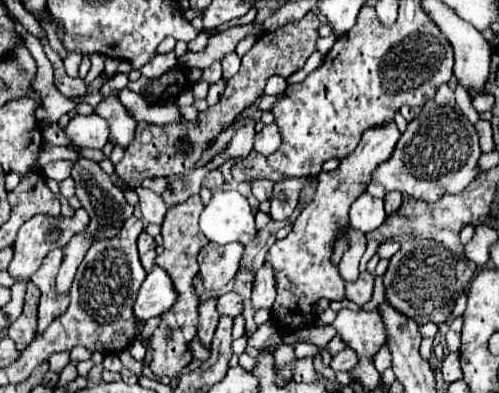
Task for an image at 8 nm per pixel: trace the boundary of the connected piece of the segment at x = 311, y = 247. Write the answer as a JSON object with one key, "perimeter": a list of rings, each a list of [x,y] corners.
{"perimeter":[[[385,122],[373,128],[367,128],[357,144],[357,148],[341,160],[339,168],[333,172],[321,172],[317,194],[313,202],[299,214],[299,218],[293,224],[293,232],[285,236],[285,240],[275,240],[275,244],[269,248],[265,256],[265,264],[269,264],[275,272],[275,286],[277,286],[277,300],[273,304],[273,318],[279,324],[287,324],[293,330],[309,328],[315,324],[317,316],[313,312],[313,302],[319,298],[327,300],[342,300],[345,298],[345,282],[337,270],[329,262],[333,240],[339,226],[347,224],[347,212],[349,204],[365,192],[367,176],[383,162],[387,156],[391,156],[401,132],[395,122]]]}

